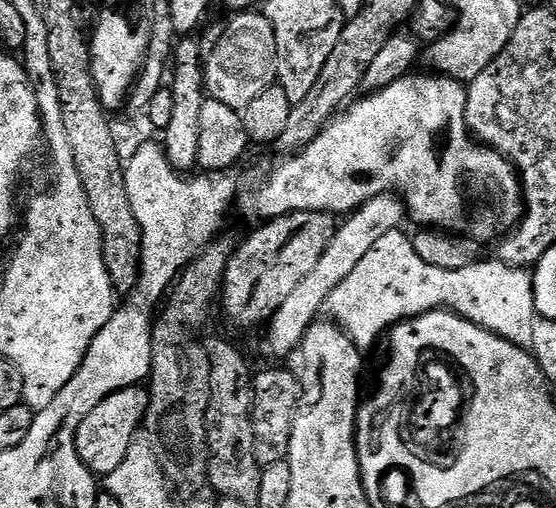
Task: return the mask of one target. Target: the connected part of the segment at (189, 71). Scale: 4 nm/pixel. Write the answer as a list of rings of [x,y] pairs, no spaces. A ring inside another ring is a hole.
[[[196,37],[181,38],[174,48],[174,66],[170,71],[174,113],[170,116],[170,125],[166,125],[166,129],[162,132],[162,146],[168,160],[181,173],[191,172],[198,164],[198,140],[202,134],[202,105],[206,98],[204,86],[206,55],[203,50],[200,52],[199,41],[192,38]]]

